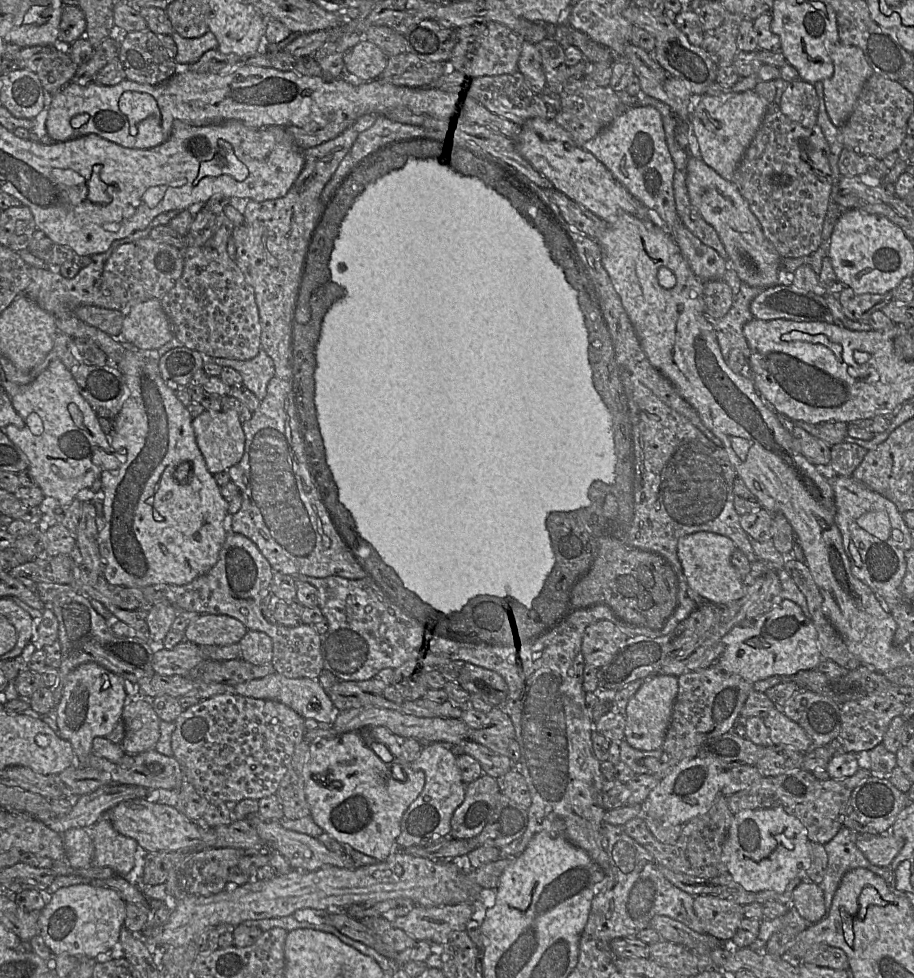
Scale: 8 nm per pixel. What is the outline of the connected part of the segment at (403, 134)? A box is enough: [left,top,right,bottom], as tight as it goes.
[322,115,435,203]

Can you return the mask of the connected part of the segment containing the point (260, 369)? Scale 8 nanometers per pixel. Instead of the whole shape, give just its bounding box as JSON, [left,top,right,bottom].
[212,350,275,401]

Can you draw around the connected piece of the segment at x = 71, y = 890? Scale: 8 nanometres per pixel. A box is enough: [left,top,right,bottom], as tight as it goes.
[39,884,126,959]

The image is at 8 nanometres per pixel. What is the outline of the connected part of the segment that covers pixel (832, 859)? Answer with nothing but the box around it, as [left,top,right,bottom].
[819,827,891,915]

